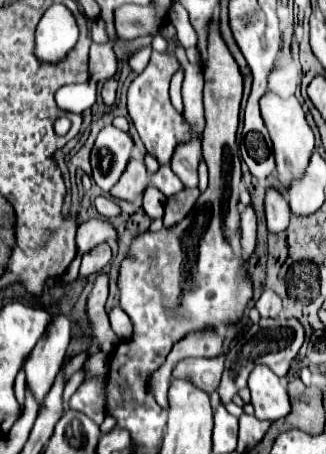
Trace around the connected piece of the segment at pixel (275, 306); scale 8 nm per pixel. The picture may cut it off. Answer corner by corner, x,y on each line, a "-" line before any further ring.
264,289
262,297
256,301
256,309
262,317
278,317
278,313
282,311
282,301
272,289

